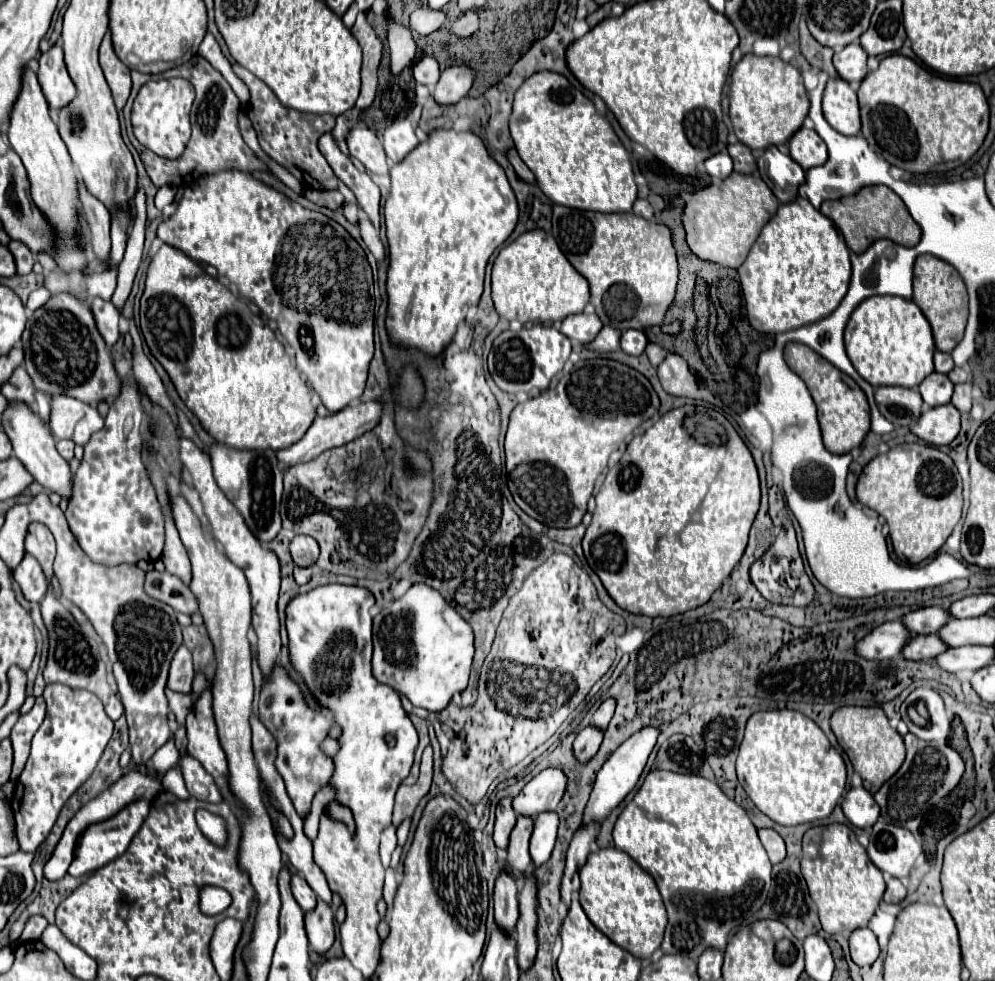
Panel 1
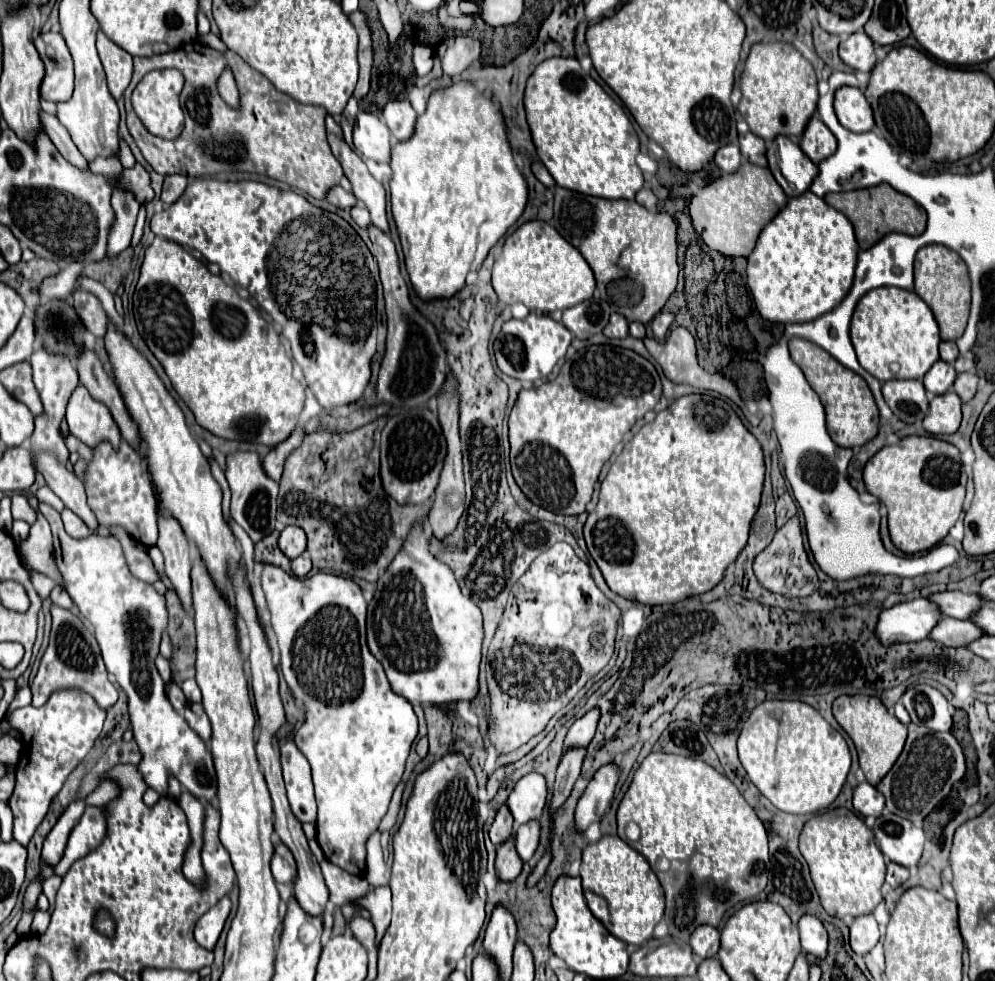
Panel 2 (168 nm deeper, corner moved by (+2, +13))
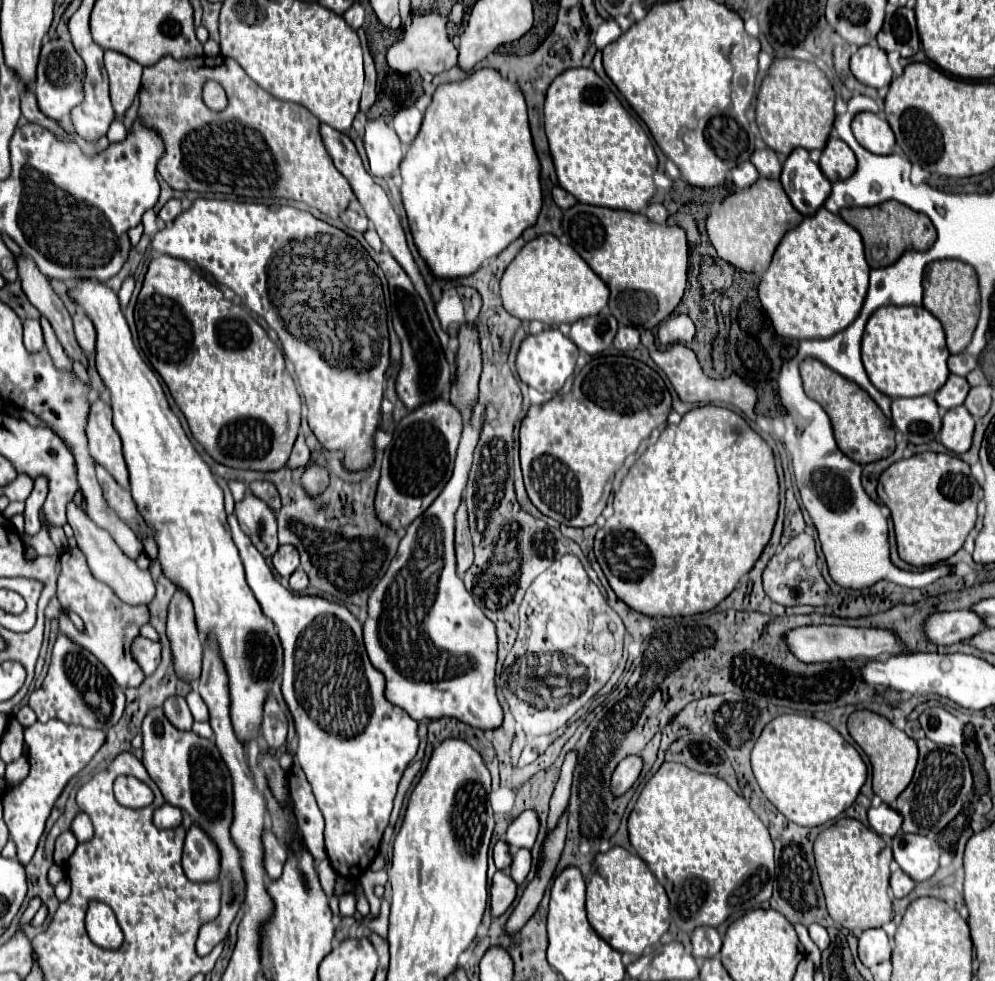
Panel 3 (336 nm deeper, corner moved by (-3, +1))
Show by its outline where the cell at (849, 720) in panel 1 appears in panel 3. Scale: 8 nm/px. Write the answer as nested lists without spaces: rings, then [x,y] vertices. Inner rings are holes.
[[[854,711],[848,719],[848,731],[852,739],[864,749],[868,759],[872,761],[872,787],[874,793],[888,805],[898,799],[898,793],[906,789],[912,781],[916,761],[918,761],[918,747],[916,741],[910,739],[904,731],[896,729],[886,717],[880,717],[870,711]]]

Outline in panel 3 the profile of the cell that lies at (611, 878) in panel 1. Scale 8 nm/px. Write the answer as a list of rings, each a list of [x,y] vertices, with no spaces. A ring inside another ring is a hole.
[[[612,847],[610,851],[600,853],[594,859],[592,871],[586,877],[586,911],[594,931],[620,953],[642,955],[646,947],[658,943],[660,937],[668,931],[668,897],[664,887],[658,883],[648,865],[638,855],[626,851],[624,847]]]

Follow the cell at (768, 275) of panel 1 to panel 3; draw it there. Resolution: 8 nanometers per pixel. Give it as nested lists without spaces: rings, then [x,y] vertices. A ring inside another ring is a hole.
[[[822,207],[816,215],[806,217],[796,229],[784,235],[768,271],[762,275],[758,297],[762,301],[762,307],[770,315],[778,335],[798,341],[826,339],[846,329],[854,321],[854,317],[858,317],[868,291],[868,273],[870,267],[864,257],[862,237],[840,215],[834,215]]]

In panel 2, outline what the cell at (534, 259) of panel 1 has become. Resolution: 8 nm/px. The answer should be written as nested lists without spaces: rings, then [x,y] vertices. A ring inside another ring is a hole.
[[[535,219],[523,223],[505,239],[493,265],[493,289],[505,305],[523,303],[531,311],[551,313],[589,299],[595,291],[595,277],[583,255],[573,245],[569,245],[551,225]]]

